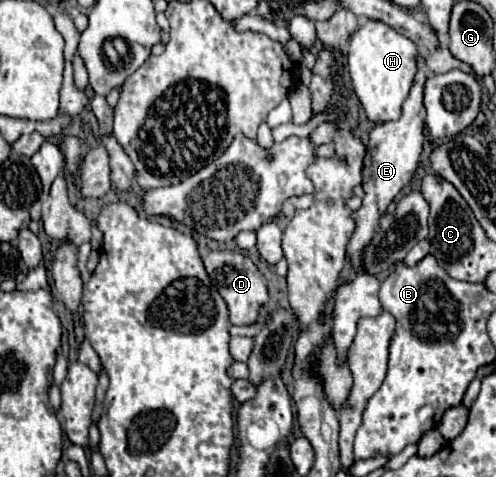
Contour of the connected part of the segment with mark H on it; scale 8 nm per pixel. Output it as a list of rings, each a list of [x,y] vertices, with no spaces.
[[[364,19],[364,23],[350,35],[346,53],[346,69],[352,79],[354,93],[364,105],[366,117],[374,123],[398,119],[418,71],[418,45],[378,19]]]

